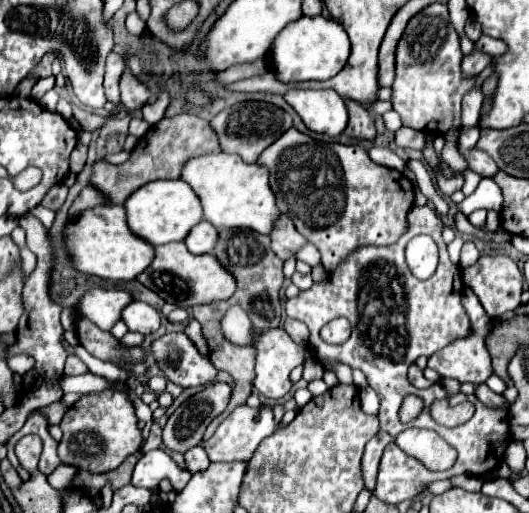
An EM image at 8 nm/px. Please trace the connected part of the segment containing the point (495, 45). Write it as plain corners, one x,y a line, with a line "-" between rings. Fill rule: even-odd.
480,36
476,42
474,42
484,54
492,54
492,56
496,56
496,54
504,54
506,52
506,44
502,42
502,40
496,40
496,38
490,38
490,36

